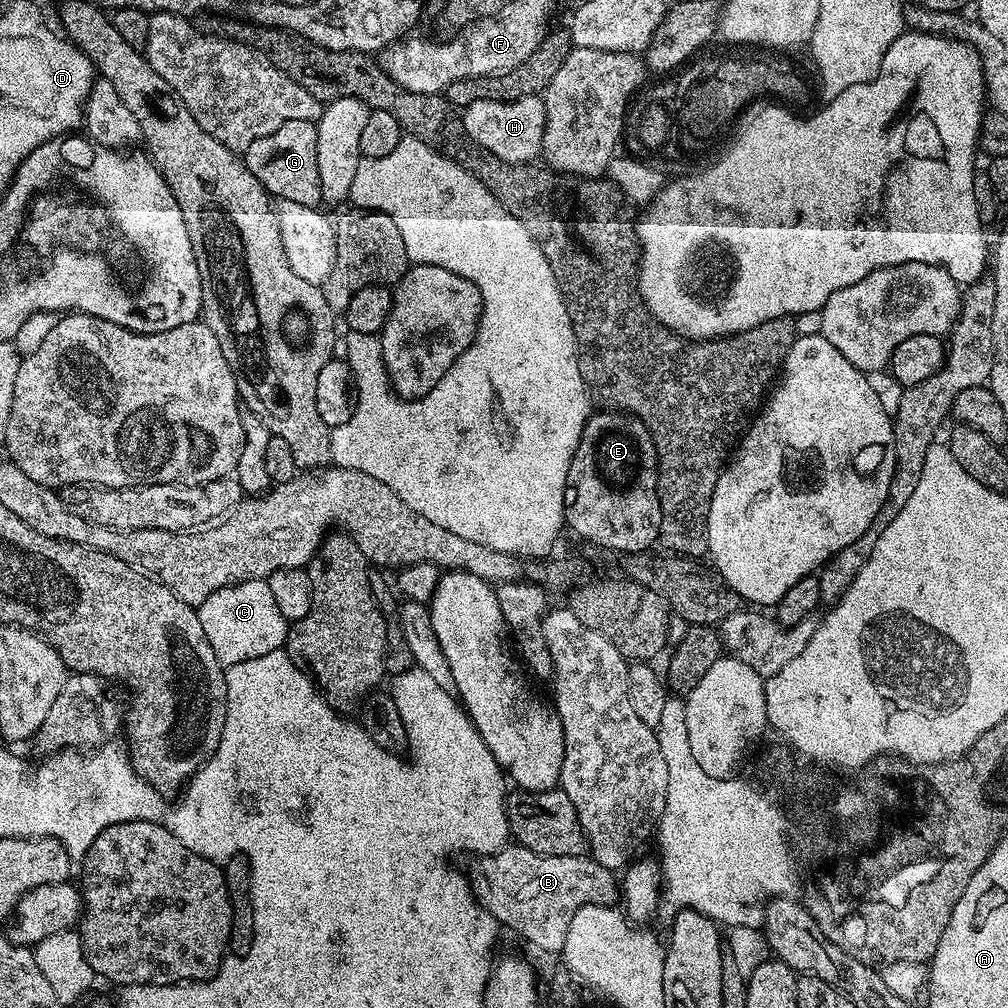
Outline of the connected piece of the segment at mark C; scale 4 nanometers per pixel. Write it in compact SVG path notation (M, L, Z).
M247 580L214 590L206 602L198 605L196 613L214 658L225 669L238 662L250 662L250 658L262 658L262 654L279 652L287 645L290 624L278 610L267 580Z

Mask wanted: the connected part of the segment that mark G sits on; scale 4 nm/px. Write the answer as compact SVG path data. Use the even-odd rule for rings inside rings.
M286 122L274 134L250 142L242 154L244 165L262 182L276 200L298 202L298 206L317 207L321 203L318 172L318 130L313 122Z

